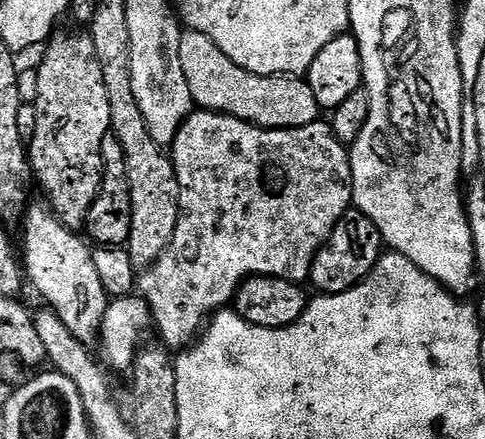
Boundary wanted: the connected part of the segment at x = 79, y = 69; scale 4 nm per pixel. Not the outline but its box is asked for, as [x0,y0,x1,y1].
[29,34,111,229]

